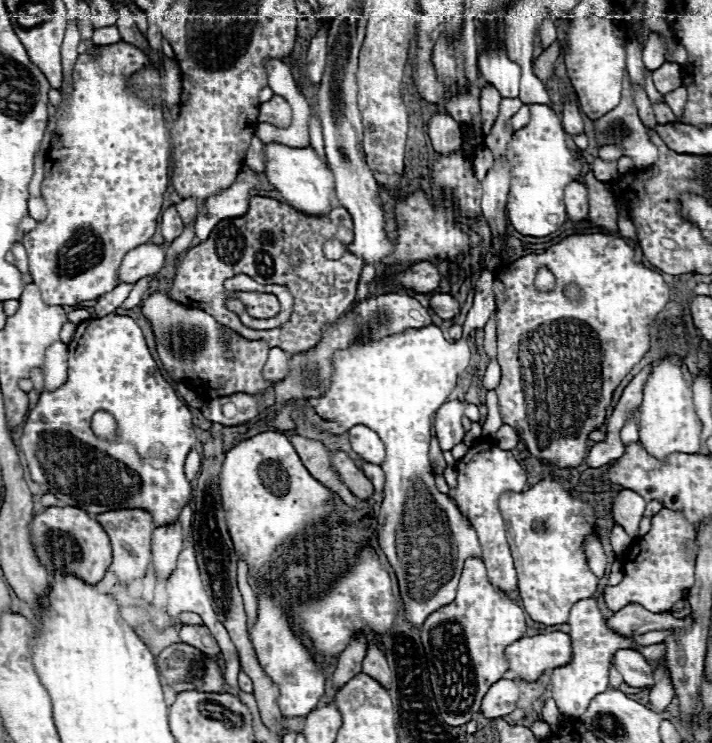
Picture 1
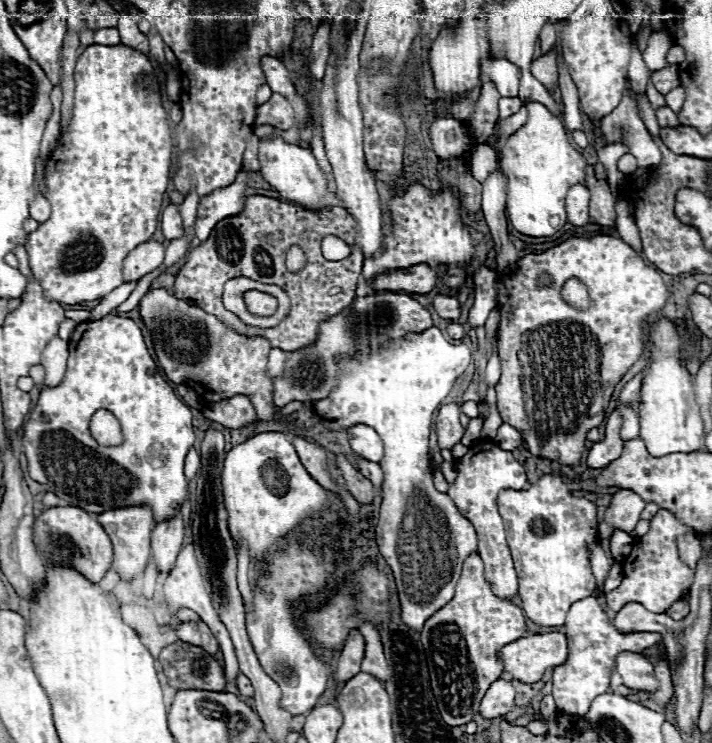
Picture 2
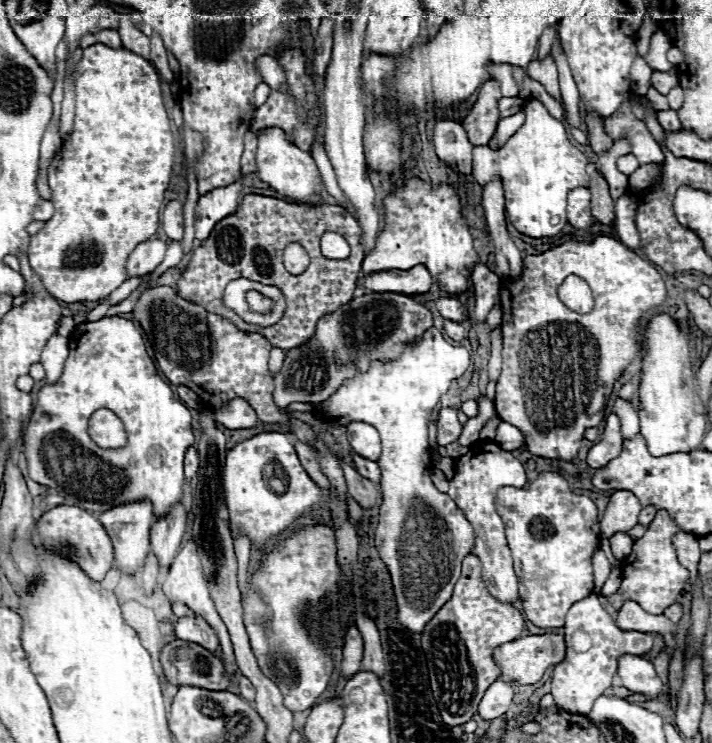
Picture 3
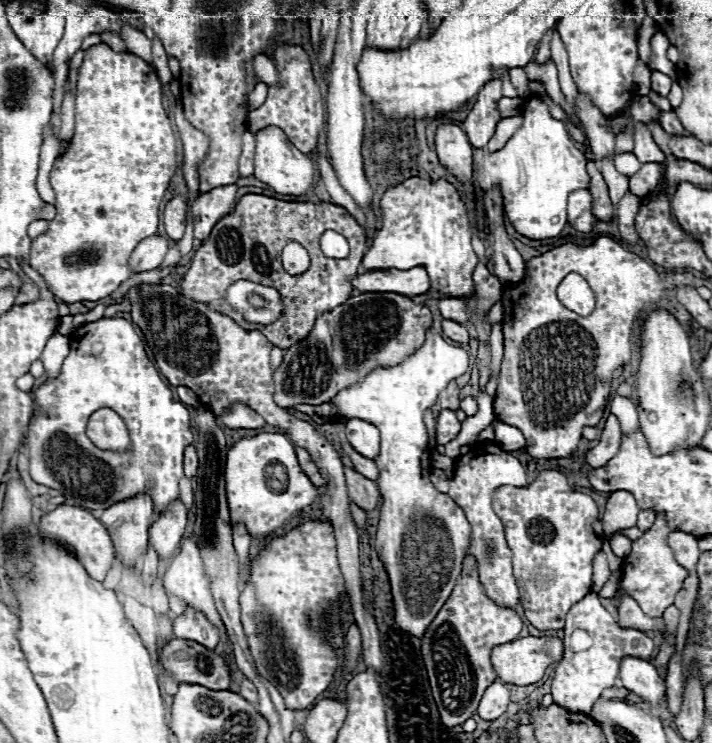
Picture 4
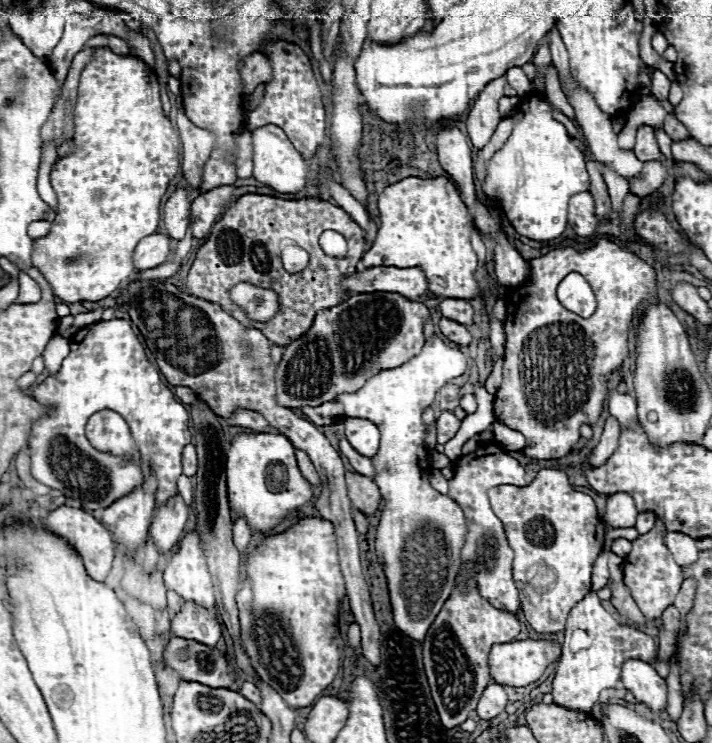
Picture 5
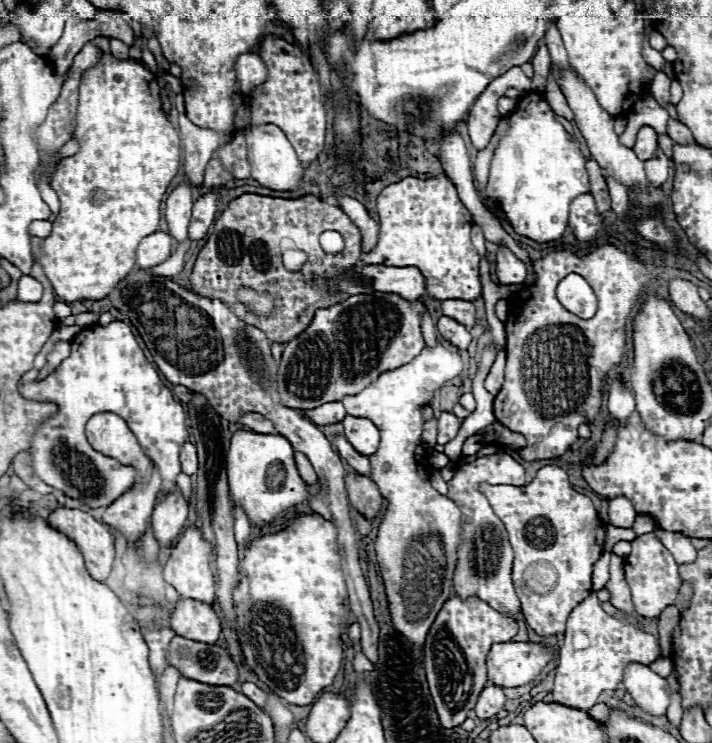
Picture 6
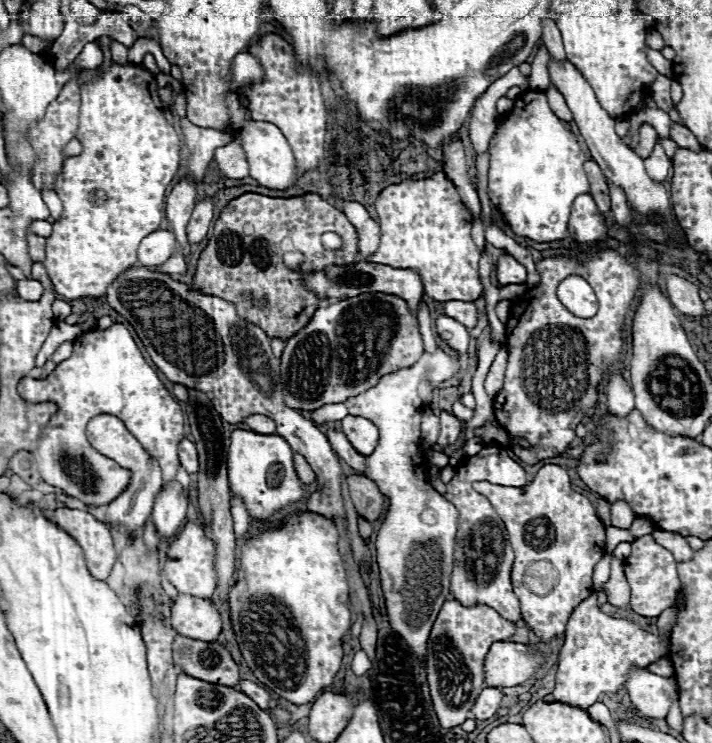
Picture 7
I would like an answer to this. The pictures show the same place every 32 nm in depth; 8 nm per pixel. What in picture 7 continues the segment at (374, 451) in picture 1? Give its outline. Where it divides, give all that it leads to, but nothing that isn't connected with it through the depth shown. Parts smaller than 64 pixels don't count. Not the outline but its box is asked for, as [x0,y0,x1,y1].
[342,416,378,456]

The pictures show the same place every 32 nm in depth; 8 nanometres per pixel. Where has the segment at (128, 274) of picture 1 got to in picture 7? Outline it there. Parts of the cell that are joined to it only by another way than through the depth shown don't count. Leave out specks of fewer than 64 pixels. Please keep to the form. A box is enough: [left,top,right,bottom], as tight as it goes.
[138,230,176,266]

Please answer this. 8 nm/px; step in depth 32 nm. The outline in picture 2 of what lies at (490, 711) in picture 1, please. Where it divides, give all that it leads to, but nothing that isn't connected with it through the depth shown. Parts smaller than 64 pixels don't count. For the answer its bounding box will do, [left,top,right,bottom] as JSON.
[480,680,516,720]

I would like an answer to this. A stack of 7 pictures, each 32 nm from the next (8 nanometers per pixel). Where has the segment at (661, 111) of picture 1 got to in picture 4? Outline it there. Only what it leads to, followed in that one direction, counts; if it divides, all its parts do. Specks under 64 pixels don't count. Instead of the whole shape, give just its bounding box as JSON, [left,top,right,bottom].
[660,110,686,136]

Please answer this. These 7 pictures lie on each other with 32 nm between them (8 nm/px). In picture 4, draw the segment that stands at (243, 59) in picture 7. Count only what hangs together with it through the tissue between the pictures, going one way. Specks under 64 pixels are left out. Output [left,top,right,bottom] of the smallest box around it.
[248,54,280,86]

